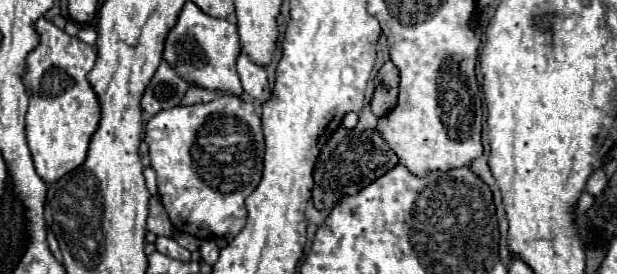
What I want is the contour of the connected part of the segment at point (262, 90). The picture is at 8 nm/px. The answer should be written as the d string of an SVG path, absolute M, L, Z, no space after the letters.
M245 54L239 56L237 60L237 72L239 72L239 78L241 78L241 84L243 84L243 90L259 100L261 104L265 104L269 98L271 98L271 90L269 90L269 84L267 84L267 74L261 66L253 64Z

